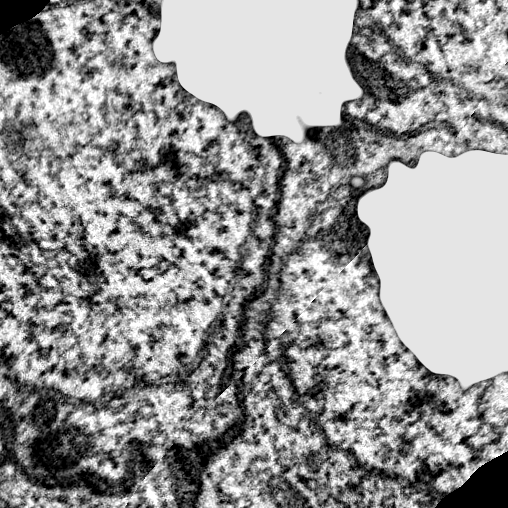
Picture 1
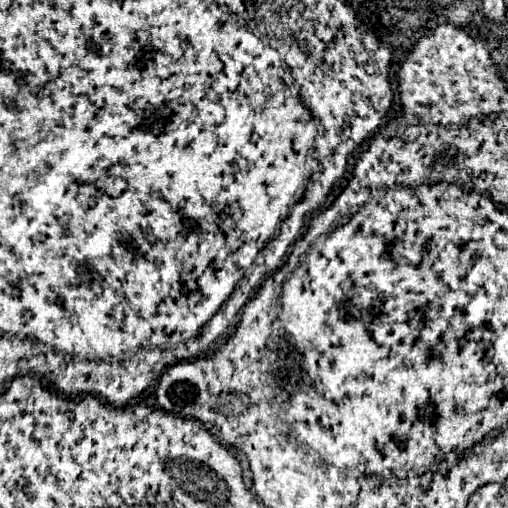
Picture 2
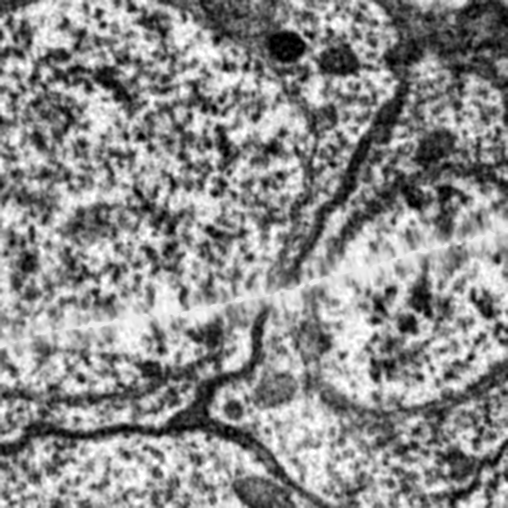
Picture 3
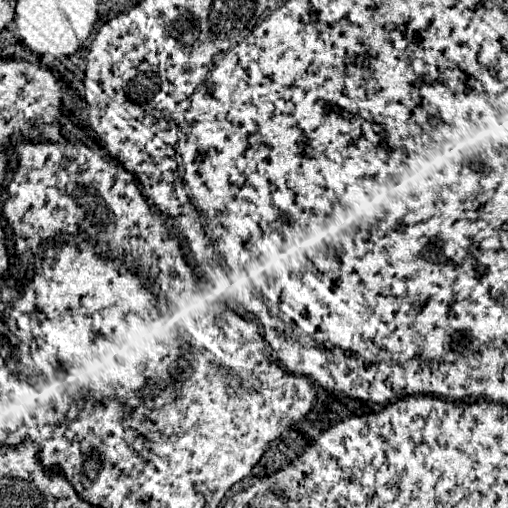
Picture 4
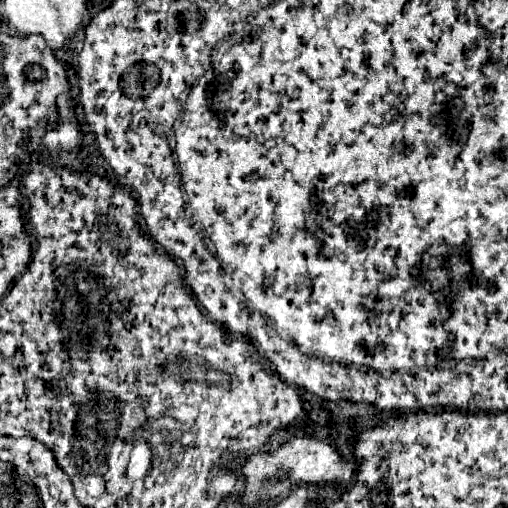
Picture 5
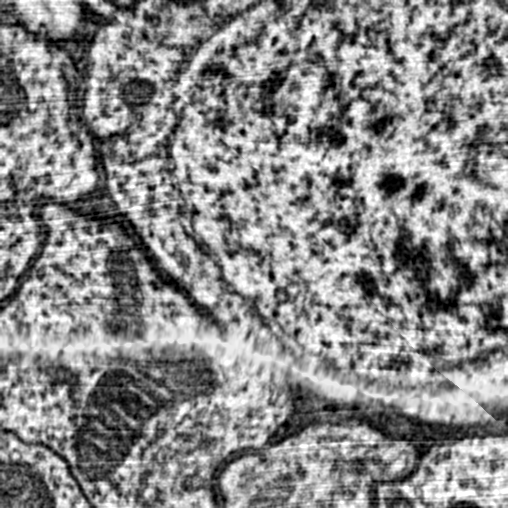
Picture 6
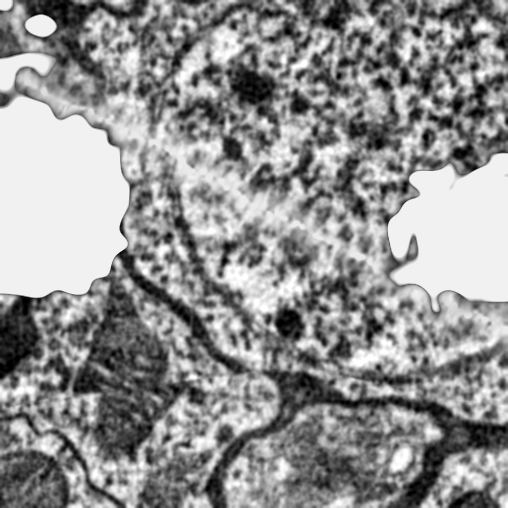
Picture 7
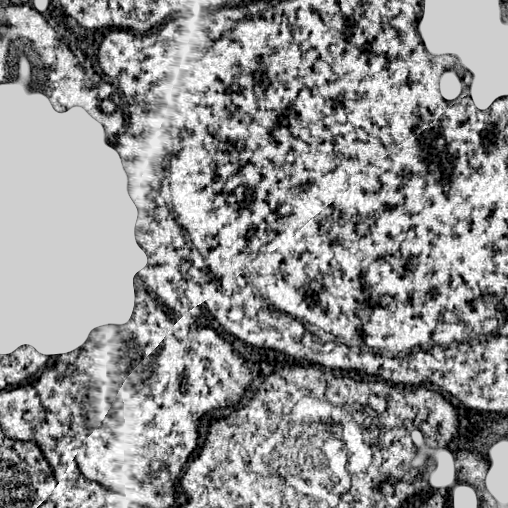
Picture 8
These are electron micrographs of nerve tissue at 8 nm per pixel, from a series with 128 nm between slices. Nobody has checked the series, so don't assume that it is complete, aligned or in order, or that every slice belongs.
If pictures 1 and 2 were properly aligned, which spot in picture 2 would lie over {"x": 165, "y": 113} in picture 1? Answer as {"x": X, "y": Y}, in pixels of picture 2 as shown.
{"x": 90, "y": 287}

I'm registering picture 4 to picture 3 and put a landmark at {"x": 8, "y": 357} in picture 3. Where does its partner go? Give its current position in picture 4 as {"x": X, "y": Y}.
{"x": 502, "y": 301}

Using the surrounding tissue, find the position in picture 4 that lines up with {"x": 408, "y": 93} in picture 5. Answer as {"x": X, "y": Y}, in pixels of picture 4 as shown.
{"x": 400, "y": 102}

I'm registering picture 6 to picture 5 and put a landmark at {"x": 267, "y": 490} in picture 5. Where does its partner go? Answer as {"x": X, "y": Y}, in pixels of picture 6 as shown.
{"x": 273, "y": 497}

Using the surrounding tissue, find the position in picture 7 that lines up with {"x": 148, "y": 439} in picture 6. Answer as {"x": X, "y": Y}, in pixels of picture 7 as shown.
{"x": 160, "y": 430}

